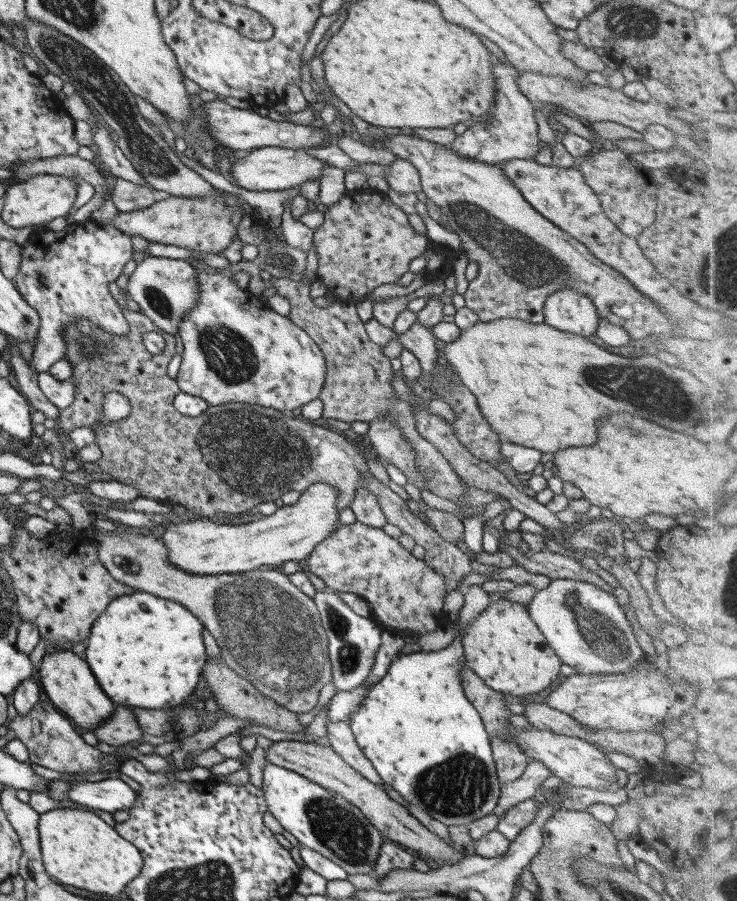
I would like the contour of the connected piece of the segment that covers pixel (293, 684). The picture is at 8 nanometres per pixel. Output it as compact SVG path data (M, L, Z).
M120 527L120 530L112 530L112 532L103 532L102 530L98 530L98 528L96 529L96 533L93 534L93 536L95 536L93 537L93 547L96 549L97 560L101 562L101 566L107 570L107 574L111 576L113 580L117 580L117 582L121 582L121 584L125 584L125 586L129 586L135 591L145 592L149 595L154 595L158 598L171 600L177 604L183 605L183 608L186 608L189 613L193 614L195 619L198 619L203 628L209 632L211 637L214 638L216 645L220 648L220 656L224 660L224 663L233 672L235 672L235 674L238 674L240 677L247 680L247 682L249 682L260 694L273 700L279 706L286 708L289 712L298 713L309 712L309 710L317 704L319 691L323 686L329 683L329 680L331 680L332 670L328 658L328 642L323 630L321 629L320 617L315 603L313 603L312 599L309 599L309 597L301 593L299 589L295 588L295 586L293 586L293 584L288 580L288 576L283 575L280 569L254 569L243 573L211 576L187 574L187 572L175 568L173 564L169 564L169 560L167 560L167 548L165 548L165 545L159 538L156 539L155 536L153 537L151 534L135 534L129 531L127 527L125 529Z

